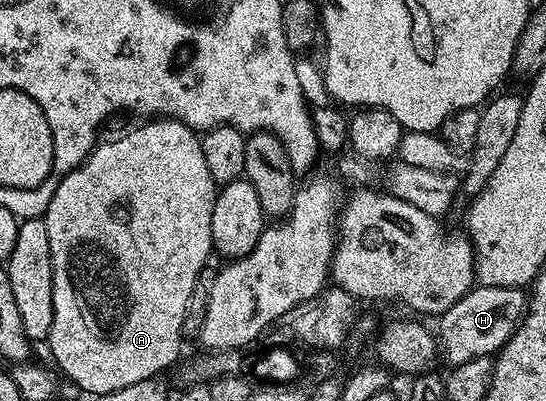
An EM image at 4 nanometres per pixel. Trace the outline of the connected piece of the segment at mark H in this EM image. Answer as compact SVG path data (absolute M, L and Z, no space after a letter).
M477 285L465 293L457 305L453 305L444 315L438 316L438 350L448 368L465 365L477 357L494 356L515 332L529 306L528 294L517 287Z

